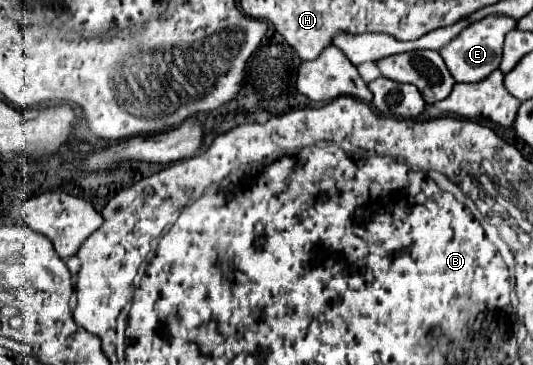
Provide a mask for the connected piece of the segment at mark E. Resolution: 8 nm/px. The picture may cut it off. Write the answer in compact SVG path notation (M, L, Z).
M487 16L469 28L465 28L457 40L449 42L445 48L441 48L441 56L453 74L457 82L481 82L485 80L493 70L499 68L501 56L503 56L503 40L505 34L517 28L517 20L507 18L507 16Z

